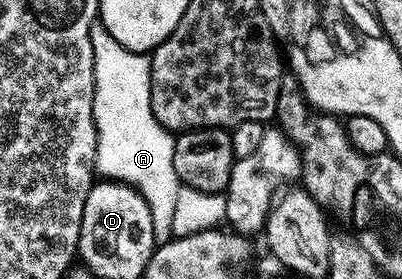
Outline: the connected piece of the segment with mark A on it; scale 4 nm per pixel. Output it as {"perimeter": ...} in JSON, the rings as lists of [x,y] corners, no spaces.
{"perimeter":[[[97,21],[92,24],[92,52],[94,53],[94,105],[92,106],[92,116],[96,122],[96,169],[95,174],[103,177],[108,181],[117,183],[127,183],[129,187],[133,187],[141,197],[146,201],[146,205],[152,214],[154,221],[154,241],[156,244],[168,243],[174,238],[172,230],[174,229],[174,208],[178,198],[178,189],[181,187],[178,173],[174,173],[174,145],[176,140],[173,132],[167,131],[163,125],[157,121],[152,112],[152,102],[150,101],[150,93],[152,92],[152,61],[147,54],[131,51],[122,45],[118,45],[118,41],[114,41],[114,37],[110,37],[108,30],[104,28],[104,24]]]}

